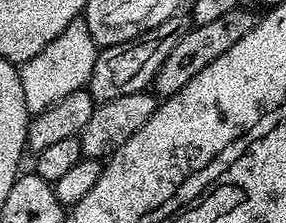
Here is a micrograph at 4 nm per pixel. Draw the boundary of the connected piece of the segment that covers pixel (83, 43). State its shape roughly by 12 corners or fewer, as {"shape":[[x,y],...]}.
{"shape":[[70,22],[18,67],[40,114],[90,83],[97,47]]}

